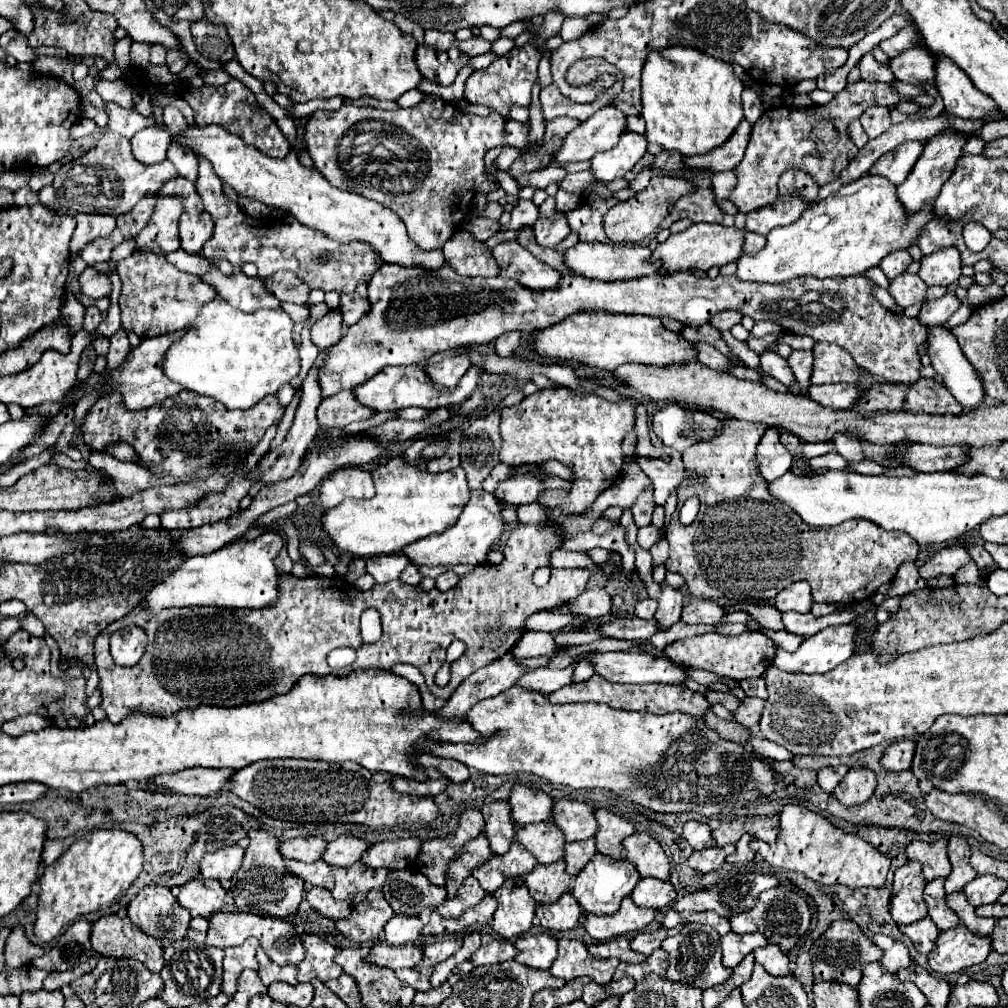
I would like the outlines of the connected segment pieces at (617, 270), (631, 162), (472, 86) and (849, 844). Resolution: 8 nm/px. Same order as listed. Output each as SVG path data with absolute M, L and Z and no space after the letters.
M576 243L572 249L564 253L564 261L576 273L600 279L600 281L618 281L618 279L640 279L646 275L660 273L660 261L650 261L648 247L614 247L610 243Z
M624 131L620 141L604 153L598 153L592 159L594 177L600 181L612 181L624 177L646 153L646 137L634 131Z
M534 45L515 47L505 59L496 59L488 69L474 71L468 77L466 89L464 89L464 99L468 103L486 105L492 111L498 111L504 119L508 119L510 109L514 105L530 105L530 89L536 83L536 71L538 71L540 59L542 59L542 55Z
M786 805L780 813L780 837L776 843L764 843L752 839L750 849L762 855L772 867L802 873L808 879L822 885L846 885L850 889L860 887L882 887L890 869L890 859L878 853L870 843L860 837L848 835L822 815L812 813L798 805Z

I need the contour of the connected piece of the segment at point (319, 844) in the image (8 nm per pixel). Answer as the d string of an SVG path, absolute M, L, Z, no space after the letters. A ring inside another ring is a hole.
M298 837L284 841L280 845L280 853L284 859L298 859L304 863L318 861L326 849L326 841L322 837Z

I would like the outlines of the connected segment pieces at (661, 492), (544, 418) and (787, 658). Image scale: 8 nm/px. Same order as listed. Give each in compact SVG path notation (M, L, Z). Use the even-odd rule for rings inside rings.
M636 455L636 463L654 481L654 501L656 501L656 505L664 505L668 493L678 489L680 481L688 477L680 459L664 461L660 457L650 459L650 457Z
M546 387L536 391L518 405L502 409L500 461L508 465L542 465L548 459L558 459L570 465L574 471L572 491L548 491L538 503L560 507L564 513L582 513L598 493L620 477L620 445L624 435L634 427L634 403L634 397L614 403L594 393L578 393L572 387Z
M852 623L822 629L816 637L808 637L796 653L778 649L774 665L788 673L828 673L854 655L858 633L860 627Z

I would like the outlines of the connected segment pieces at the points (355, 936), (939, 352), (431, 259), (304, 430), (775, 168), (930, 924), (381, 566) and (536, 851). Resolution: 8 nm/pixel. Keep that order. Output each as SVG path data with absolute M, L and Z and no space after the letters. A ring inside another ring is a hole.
M372 889L368 897L356 905L348 919L336 921L336 929L352 941L370 943L376 941L384 929L384 925L394 917L392 907L384 899L382 891Z
M932 327L928 329L930 333L930 359L934 371L942 377L944 387L956 397L956 401L972 411L976 409L986 393L984 393L984 383L980 381L980 375L976 369L972 369L972 363L966 361L956 337L942 329L942 327Z
M188 125L180 133L172 133L172 143L192 149L198 157L208 159L212 163L214 173L220 177L224 185L230 185L240 197L260 201L268 207L284 209L294 215L300 223L320 229L328 237L350 243L350 241L366 241L370 243L386 263L400 265L420 265L428 269L440 267L446 259L442 249L422 251L418 249L408 233L402 219L388 207L360 197L358 193L350 193L344 189L336 189L330 181L316 169L304 167L294 150L288 157L274 159L260 153L256 147L246 145L242 137L224 129L222 125Z
M320 359L314 363L314 367L310 369L308 377L304 379L302 383L302 399L300 399L300 405L296 409L296 417L294 417L294 425L292 429L288 431L284 443L280 447L276 447L272 453L264 455L262 461L260 461L260 467L254 471L256 479L258 481L264 481L264 483L274 483L274 481L280 481L280 479L288 479L294 475L294 471L300 467L300 461L306 453L308 447L312 447L312 437L316 435L318 431L318 421L316 421L316 407L320 405L322 397L320 397L320 385L316 385L316 369L320 367Z
M782 105L776 109L774 107L766 109L762 113L760 121L756 121L752 127L752 137L750 137L746 155L736 167L738 185L730 193L730 201L742 213L750 213L752 209L772 203L776 199L776 181L786 169L800 167L800 169L808 171L818 185L826 185L840 177L846 163L850 163L856 157L856 147L850 141L842 143L840 133L838 133L834 147L820 151L820 147L818 147L820 141L814 135L814 125L820 121L824 121L824 119L819 118L817 112L811 108L792 109L792 107ZM812 116L815 116L816 119L810 118ZM840 161L842 161L842 165L840 165Z
M924 917L922 921L916 921L916 923L912 923L912 925L904 925L904 927L900 927L900 931L902 931L902 933L914 943L914 947L916 947L920 953L924 953L924 955L928 955L928 953L934 949L936 937L940 935L938 927L934 925L934 921L932 921L930 917Z
M389 554L370 557L366 561L366 571L376 579L376 583L388 583L400 579L400 573L410 561L403 554Z
M554 821L536 823L536 825L514 825L516 829L516 841L522 843L538 863L548 865L564 859L564 833L556 827Z

